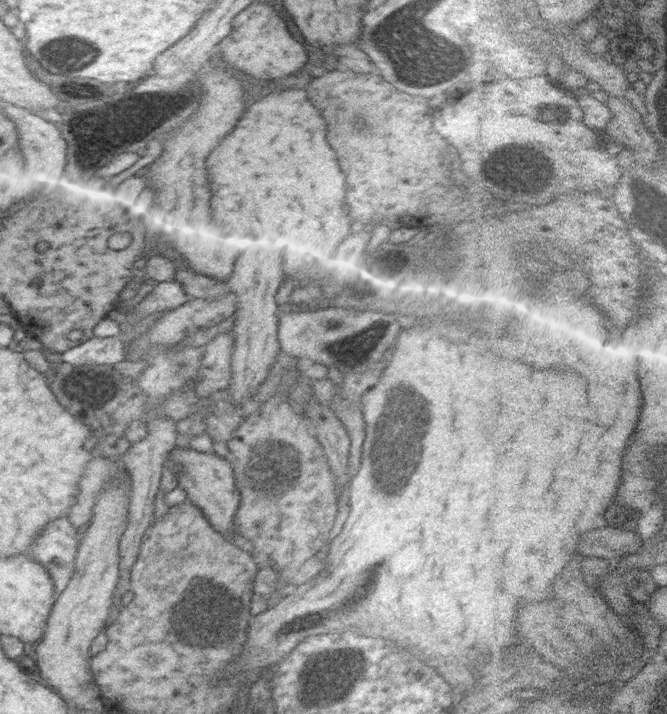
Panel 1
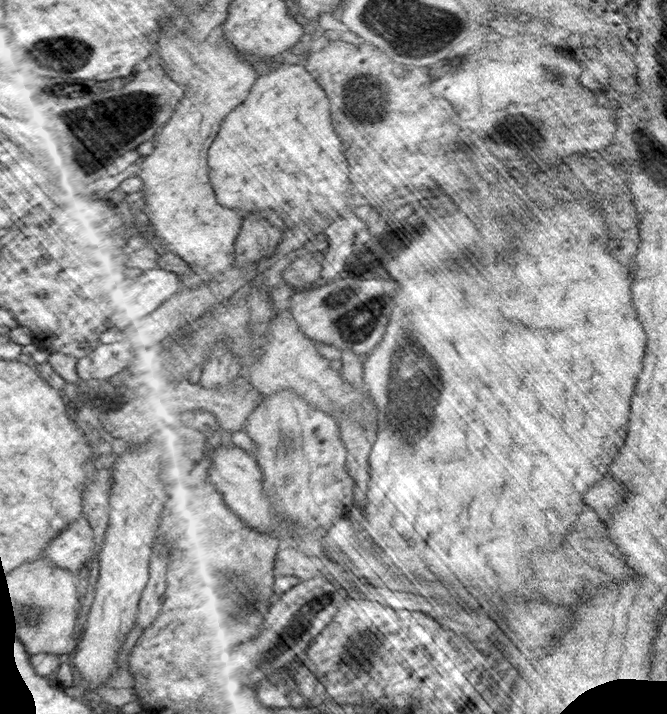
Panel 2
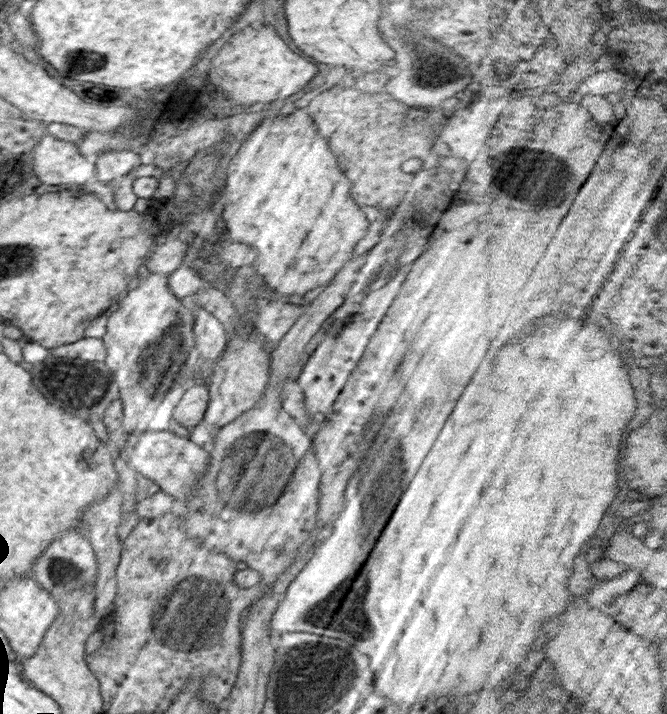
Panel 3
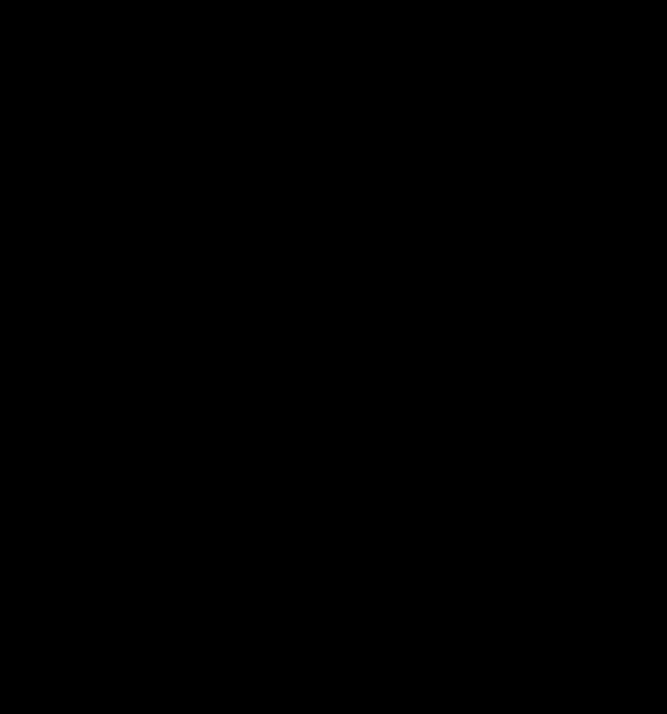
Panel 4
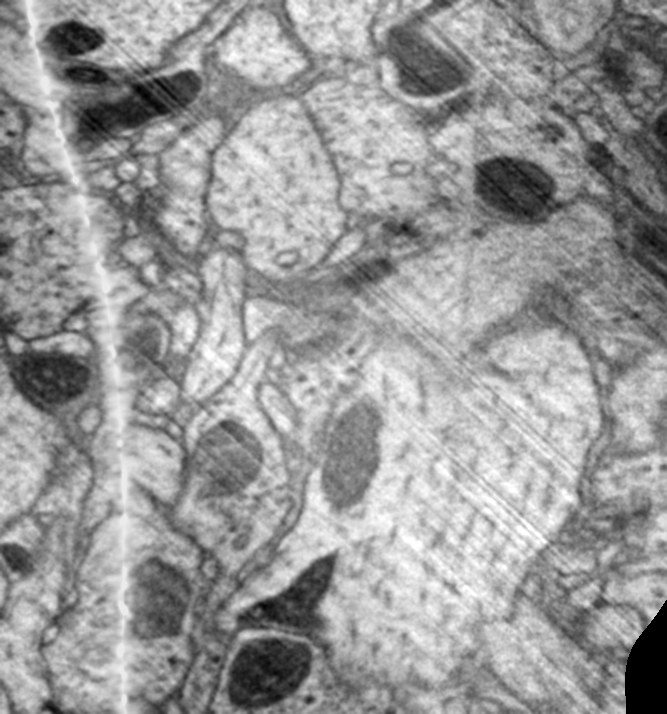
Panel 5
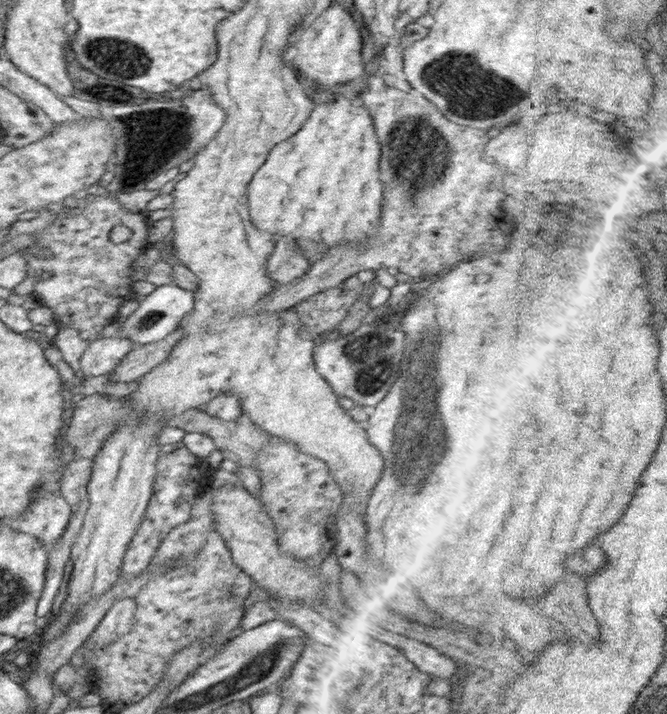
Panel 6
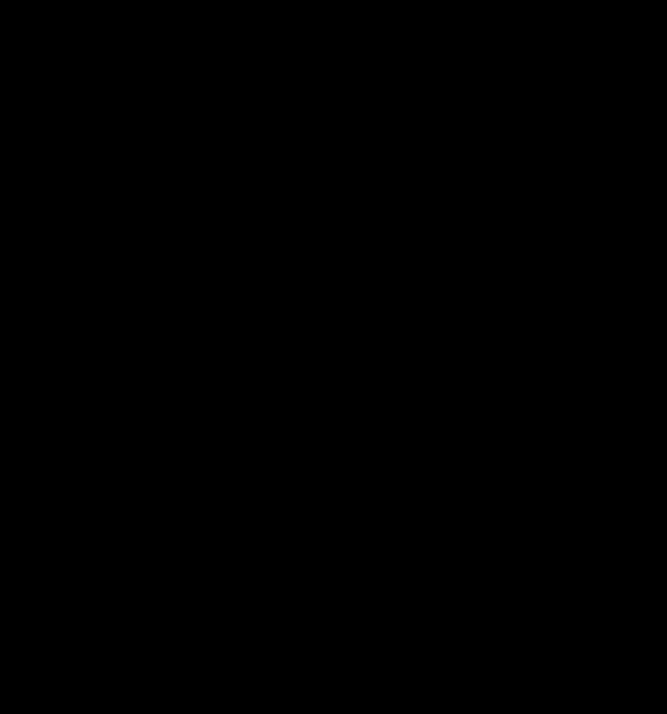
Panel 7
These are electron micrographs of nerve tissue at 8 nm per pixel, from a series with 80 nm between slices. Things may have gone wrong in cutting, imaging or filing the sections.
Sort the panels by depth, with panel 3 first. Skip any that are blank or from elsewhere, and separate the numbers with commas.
3, 5, 1, 2, 6

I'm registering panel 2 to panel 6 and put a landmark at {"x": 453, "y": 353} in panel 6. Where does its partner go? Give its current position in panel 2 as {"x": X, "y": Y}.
{"x": 436, "y": 289}

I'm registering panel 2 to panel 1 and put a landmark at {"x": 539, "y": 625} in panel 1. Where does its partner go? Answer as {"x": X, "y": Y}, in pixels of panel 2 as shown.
{"x": 564, "y": 581}

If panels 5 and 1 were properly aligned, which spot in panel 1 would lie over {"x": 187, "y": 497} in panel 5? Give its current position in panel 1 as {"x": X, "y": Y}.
{"x": 232, "y": 511}

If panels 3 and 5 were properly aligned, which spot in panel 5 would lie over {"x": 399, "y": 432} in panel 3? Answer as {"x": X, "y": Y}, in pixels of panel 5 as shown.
{"x": 367, "y": 434}

